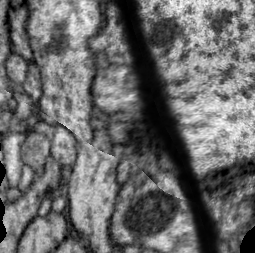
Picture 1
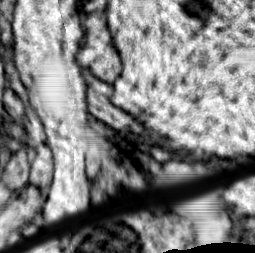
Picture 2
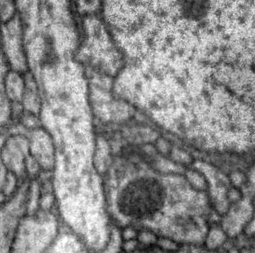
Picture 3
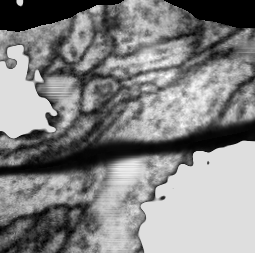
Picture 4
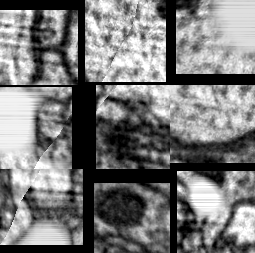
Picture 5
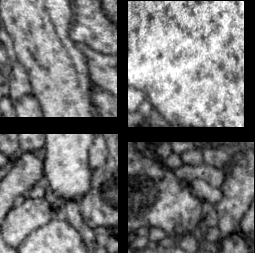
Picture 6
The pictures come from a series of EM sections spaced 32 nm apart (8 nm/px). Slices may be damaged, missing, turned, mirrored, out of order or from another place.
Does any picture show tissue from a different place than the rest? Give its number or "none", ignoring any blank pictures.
4

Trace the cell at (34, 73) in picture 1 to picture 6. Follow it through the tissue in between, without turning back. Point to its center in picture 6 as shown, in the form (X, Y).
(20, 85)

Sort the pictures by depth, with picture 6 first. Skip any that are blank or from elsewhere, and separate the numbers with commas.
6, 2, 5, 1, 3

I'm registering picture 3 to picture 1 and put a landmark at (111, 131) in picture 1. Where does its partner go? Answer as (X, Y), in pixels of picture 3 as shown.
(110, 140)

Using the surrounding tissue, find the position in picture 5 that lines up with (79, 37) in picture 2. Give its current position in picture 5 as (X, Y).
(35, 71)

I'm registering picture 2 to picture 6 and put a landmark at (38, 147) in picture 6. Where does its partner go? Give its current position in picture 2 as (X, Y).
(46, 181)

